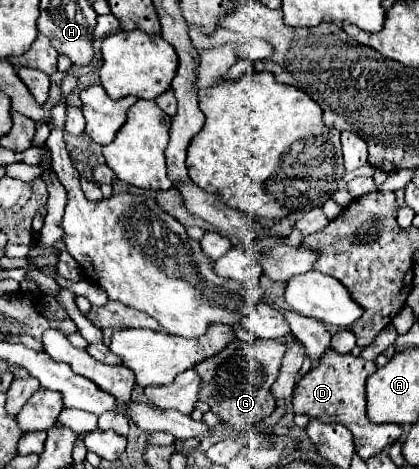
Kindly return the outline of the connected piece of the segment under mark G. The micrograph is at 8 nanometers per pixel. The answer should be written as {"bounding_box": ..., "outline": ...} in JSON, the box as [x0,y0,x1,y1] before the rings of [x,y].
{"bounding_box":[195,340,287,430],"outline":[[[235,340],[213,358],[203,360],[195,366],[195,372],[201,378],[199,400],[207,402],[211,406],[211,412],[219,416],[221,424],[229,426],[231,430],[243,430],[257,424],[259,420],[267,418],[275,408],[271,384],[279,374],[285,350],[287,346],[281,340],[255,340],[251,344]]]}

